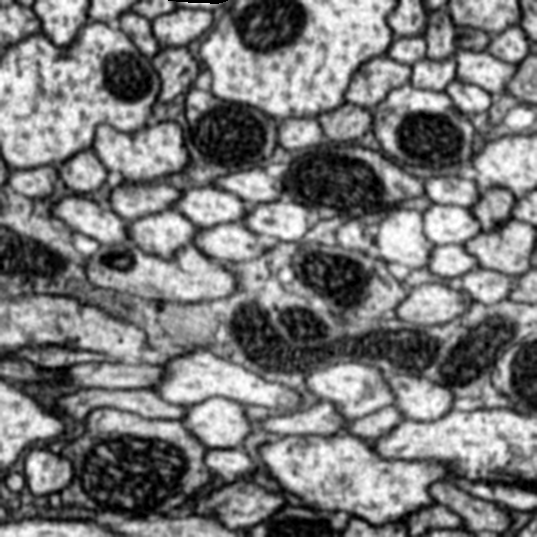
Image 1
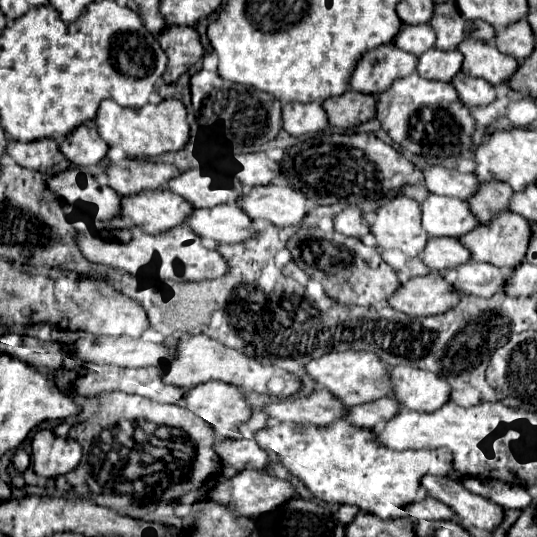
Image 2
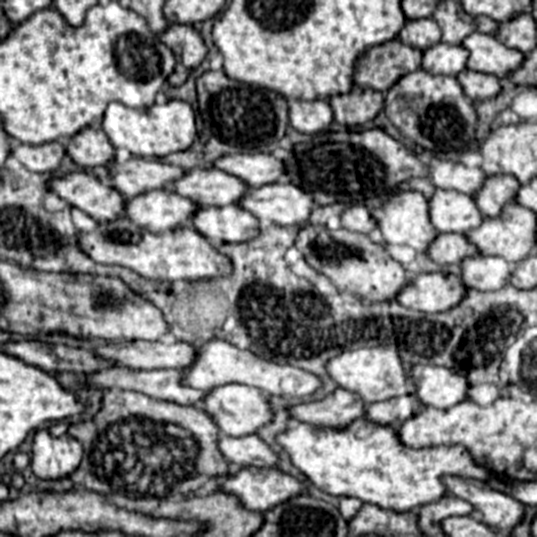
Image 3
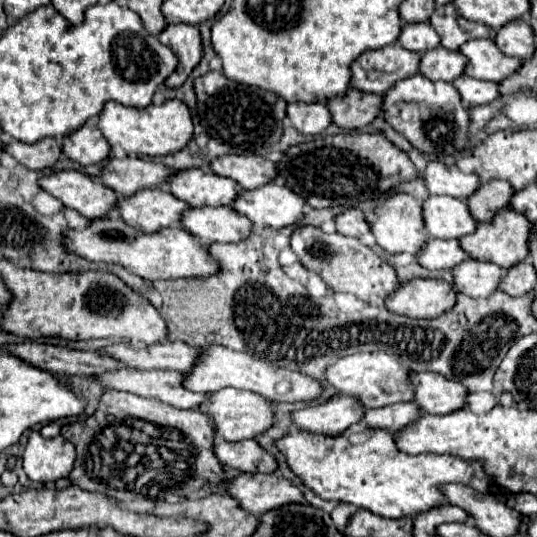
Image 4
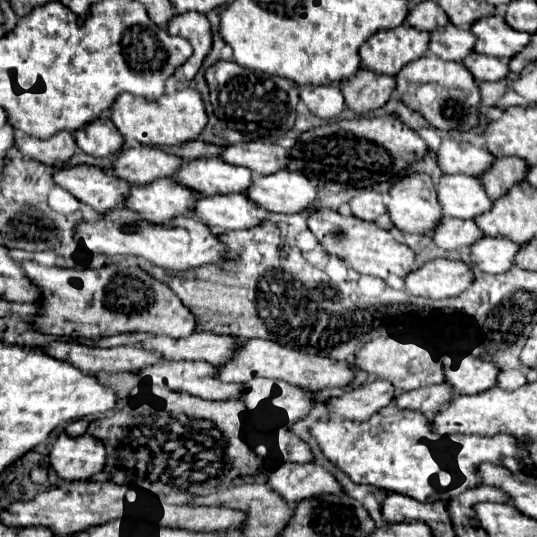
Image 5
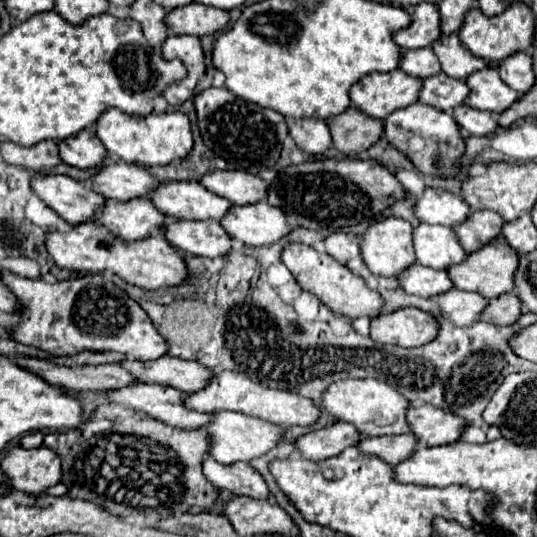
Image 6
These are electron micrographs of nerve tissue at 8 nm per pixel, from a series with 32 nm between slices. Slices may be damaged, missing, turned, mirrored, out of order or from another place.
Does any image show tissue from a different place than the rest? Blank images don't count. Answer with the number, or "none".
none

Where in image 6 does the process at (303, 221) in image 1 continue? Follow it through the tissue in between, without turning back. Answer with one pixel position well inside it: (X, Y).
(262, 225)

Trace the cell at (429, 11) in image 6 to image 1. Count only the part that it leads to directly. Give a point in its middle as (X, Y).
(412, 19)

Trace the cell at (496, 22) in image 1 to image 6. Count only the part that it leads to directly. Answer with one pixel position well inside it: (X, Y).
(496, 39)

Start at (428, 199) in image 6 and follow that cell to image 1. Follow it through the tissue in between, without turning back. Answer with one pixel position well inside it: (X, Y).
(465, 193)

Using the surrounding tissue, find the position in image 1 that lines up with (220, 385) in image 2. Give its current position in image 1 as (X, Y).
(227, 403)

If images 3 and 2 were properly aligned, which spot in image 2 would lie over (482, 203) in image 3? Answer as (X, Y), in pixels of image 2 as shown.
(471, 207)

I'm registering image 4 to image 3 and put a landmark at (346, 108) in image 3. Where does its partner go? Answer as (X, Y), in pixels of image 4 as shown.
(345, 113)

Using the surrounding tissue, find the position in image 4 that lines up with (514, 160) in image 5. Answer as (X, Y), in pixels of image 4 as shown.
(497, 183)

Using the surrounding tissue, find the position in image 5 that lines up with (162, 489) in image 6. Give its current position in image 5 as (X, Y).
(210, 465)

